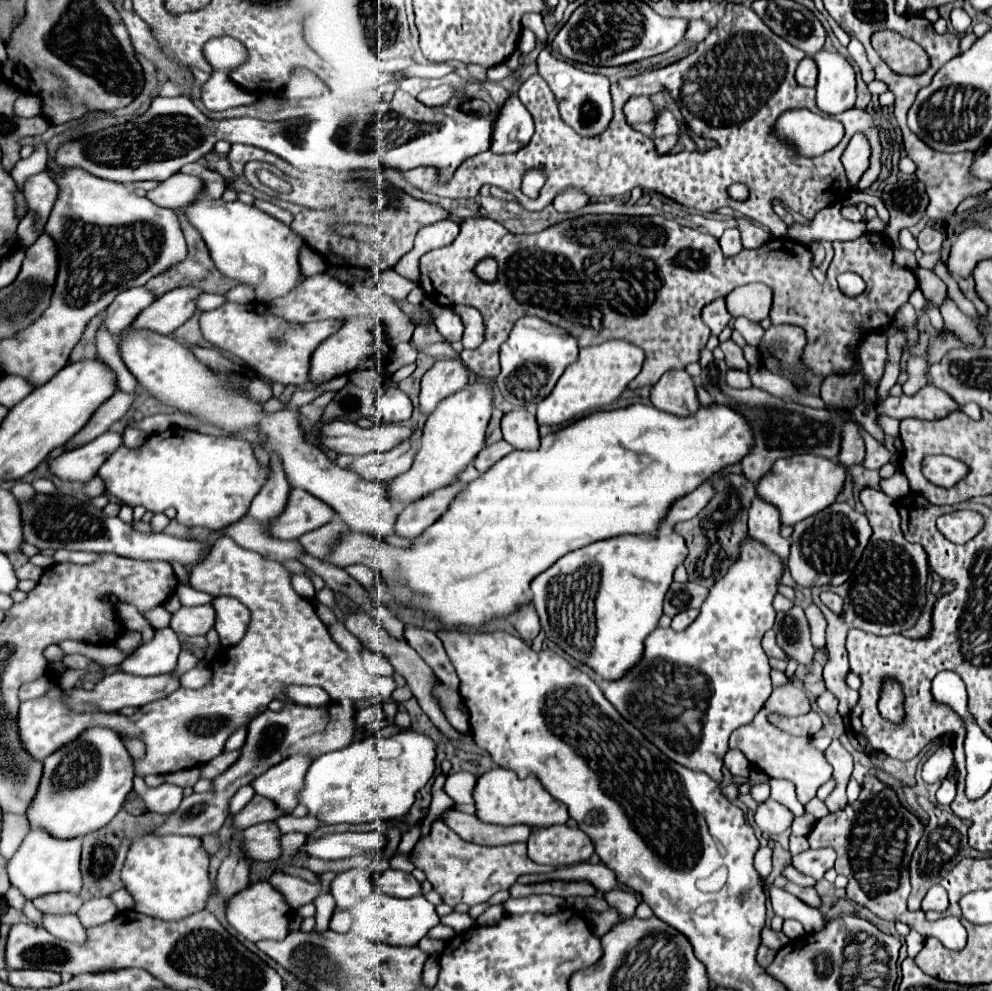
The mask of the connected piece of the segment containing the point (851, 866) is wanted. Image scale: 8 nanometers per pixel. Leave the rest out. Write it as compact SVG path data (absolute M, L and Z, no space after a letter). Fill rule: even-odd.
M866 776L858 800L854 804L848 804L844 810L816 820L806 838L810 842L810 848L830 846L836 850L836 872L848 878L846 896L852 902L868 908L884 920L907 924L924 938L940 938L940 942L952 946L952 950L962 950L966 944L966 928L958 918L950 916L950 922L946 918L931 922L922 910L910 911L907 908L906 898L910 888L908 864L918 840L922 838L922 832L924 828L920 820L900 806L896 794L874 776Z

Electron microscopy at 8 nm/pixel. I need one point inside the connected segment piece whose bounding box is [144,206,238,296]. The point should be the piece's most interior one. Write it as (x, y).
(197, 269)

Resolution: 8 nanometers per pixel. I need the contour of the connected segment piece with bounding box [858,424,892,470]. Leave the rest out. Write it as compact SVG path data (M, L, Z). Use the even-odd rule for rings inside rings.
M858 424L858 428L860 428L860 434L862 434L862 438L864 438L864 446L866 446L866 456L864 456L864 460L860 462L860 466L862 468L868 468L868 470L878 470L880 466L884 466L888 460L890 460L890 452L876 440L876 438L872 438L864 428L862 428L862 424Z

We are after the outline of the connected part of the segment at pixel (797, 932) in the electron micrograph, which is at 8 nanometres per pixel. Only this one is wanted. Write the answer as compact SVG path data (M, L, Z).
M784 920L784 926L782 926L782 932L790 938L790 940L796 940L800 936L804 936L804 926L798 922L798 920Z

